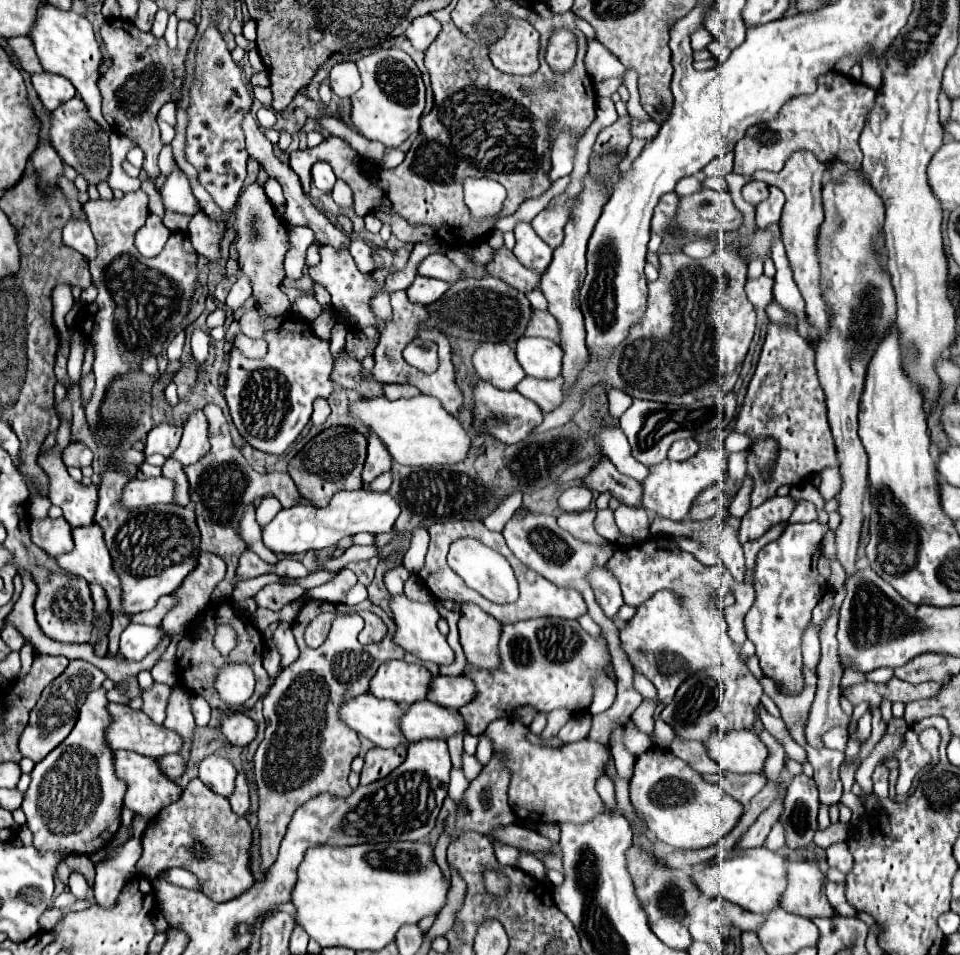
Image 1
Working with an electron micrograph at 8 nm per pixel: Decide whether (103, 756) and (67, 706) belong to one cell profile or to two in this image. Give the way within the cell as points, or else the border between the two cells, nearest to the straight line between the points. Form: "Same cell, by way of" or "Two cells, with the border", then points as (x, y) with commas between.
Two cells, with the border (36, 763), (43, 760), (49, 752), (52, 752), (69, 736), (77, 723), (81, 706), (83, 706), (87, 696), (102, 687)

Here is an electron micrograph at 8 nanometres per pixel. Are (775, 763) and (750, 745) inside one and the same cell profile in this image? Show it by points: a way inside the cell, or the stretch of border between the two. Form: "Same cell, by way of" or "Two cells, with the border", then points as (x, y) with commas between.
Two cells, with the border (758, 734), (759, 738), (761, 739), (761, 742), (763, 742), (763, 744), (767, 747), (768, 750), (768, 756), (764, 765), (763, 775)

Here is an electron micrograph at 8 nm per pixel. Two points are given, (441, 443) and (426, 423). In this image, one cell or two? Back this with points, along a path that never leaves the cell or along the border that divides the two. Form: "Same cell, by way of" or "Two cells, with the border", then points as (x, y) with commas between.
Same cell, by way of (434, 433)

